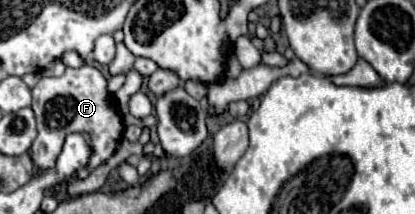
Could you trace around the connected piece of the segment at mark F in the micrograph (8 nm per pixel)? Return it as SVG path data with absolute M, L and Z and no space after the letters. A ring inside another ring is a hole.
M81 65L77 69L67 67L67 71L61 77L41 77L39 83L33 87L33 111L37 117L39 135L31 145L31 153L33 153L33 163L39 169L53 167L53 161L57 159L57 153L61 151L67 133L85 131L91 135L93 141L91 163L87 169L77 171L75 179L87 177L95 167L107 161L115 153L123 135L123 123L119 111L113 107L109 99L107 79L91 65Z

